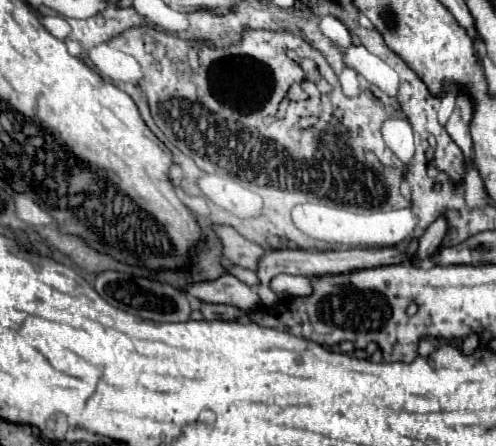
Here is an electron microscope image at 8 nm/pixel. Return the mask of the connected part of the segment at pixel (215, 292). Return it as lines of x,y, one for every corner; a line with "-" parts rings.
224,275
212,283
190,285
186,293
204,303
224,303
240,307
244,311
256,311
262,305
258,293
246,283
238,281
234,275

